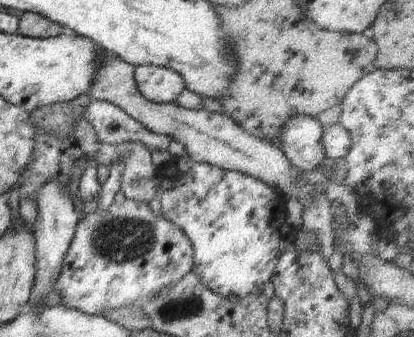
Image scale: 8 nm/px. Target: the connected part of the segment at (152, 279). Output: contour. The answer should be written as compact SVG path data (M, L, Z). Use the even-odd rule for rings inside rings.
M126 199L123 203L111 204L109 209L98 208L78 221L53 290L61 294L61 305L92 316L101 316L104 311L123 306L143 308L162 288L181 281L193 266L194 249L185 232L160 213L153 212L148 202Z

